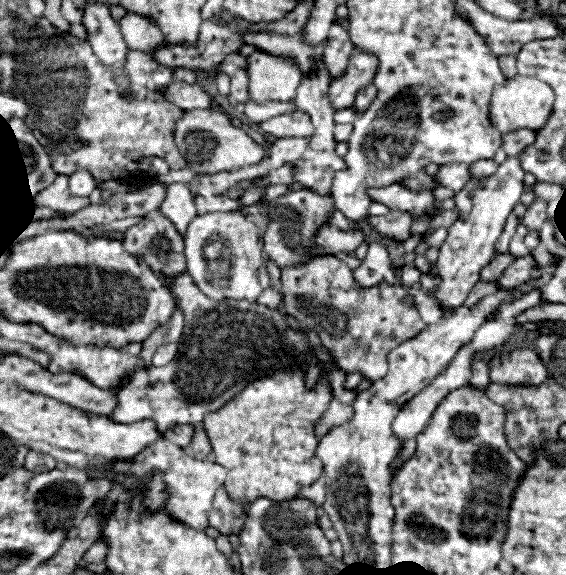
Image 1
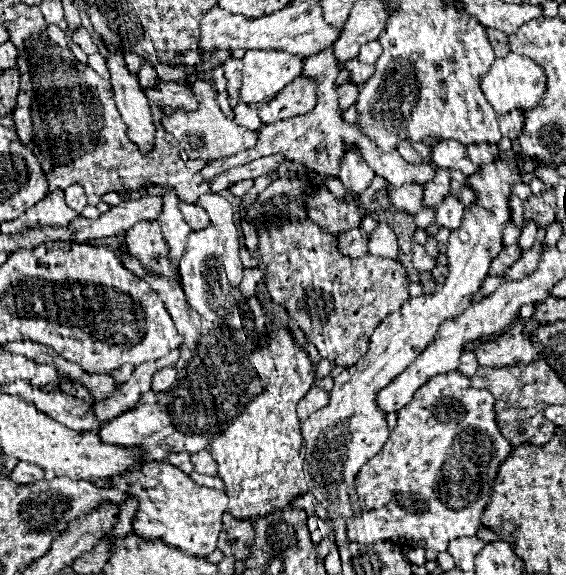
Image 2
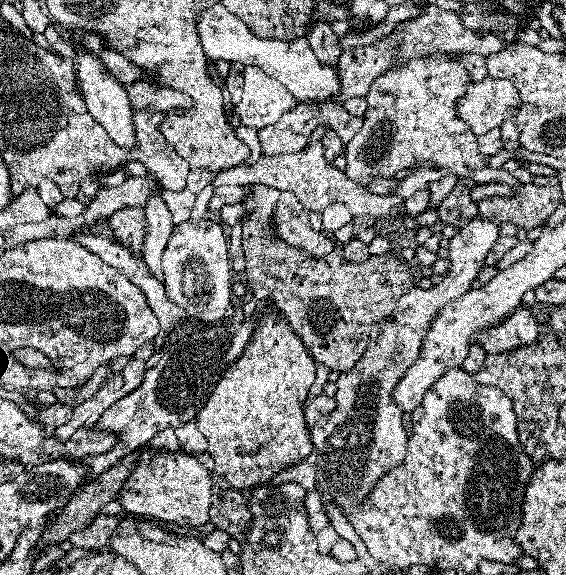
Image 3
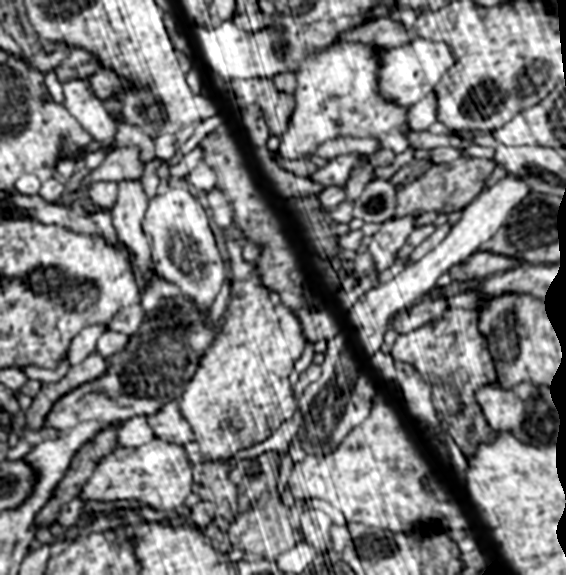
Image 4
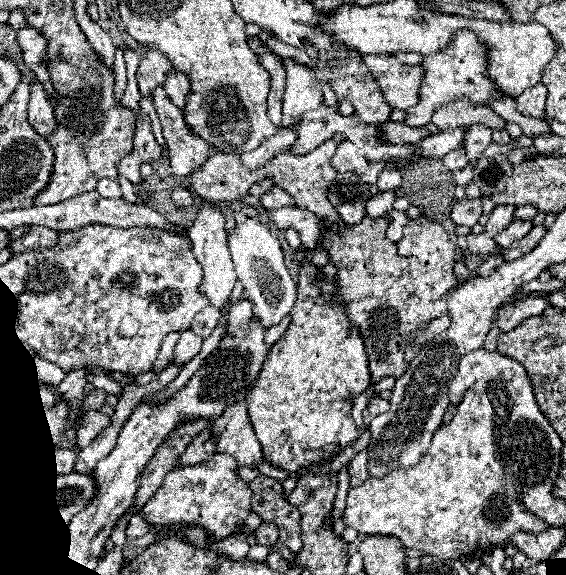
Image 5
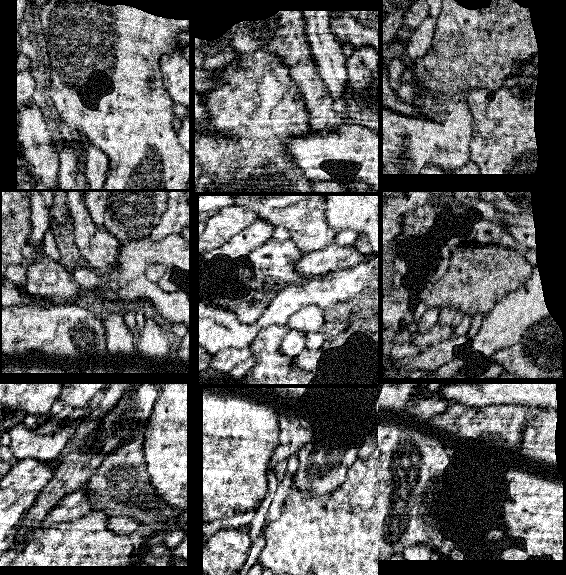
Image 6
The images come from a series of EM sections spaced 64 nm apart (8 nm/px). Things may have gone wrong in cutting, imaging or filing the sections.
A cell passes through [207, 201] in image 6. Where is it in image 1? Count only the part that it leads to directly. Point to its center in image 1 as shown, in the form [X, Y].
[271, 78]

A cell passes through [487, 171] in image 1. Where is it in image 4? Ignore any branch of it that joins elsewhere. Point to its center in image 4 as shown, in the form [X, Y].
[380, 158]

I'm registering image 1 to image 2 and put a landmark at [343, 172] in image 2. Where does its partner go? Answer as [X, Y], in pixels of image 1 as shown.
[338, 201]

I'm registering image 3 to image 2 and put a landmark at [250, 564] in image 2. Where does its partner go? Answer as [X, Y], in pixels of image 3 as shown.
[244, 538]

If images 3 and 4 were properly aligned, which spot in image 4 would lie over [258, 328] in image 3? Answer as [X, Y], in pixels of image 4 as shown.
[239, 309]

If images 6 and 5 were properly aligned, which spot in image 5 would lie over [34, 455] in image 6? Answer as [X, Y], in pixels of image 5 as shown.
[144, 411]

